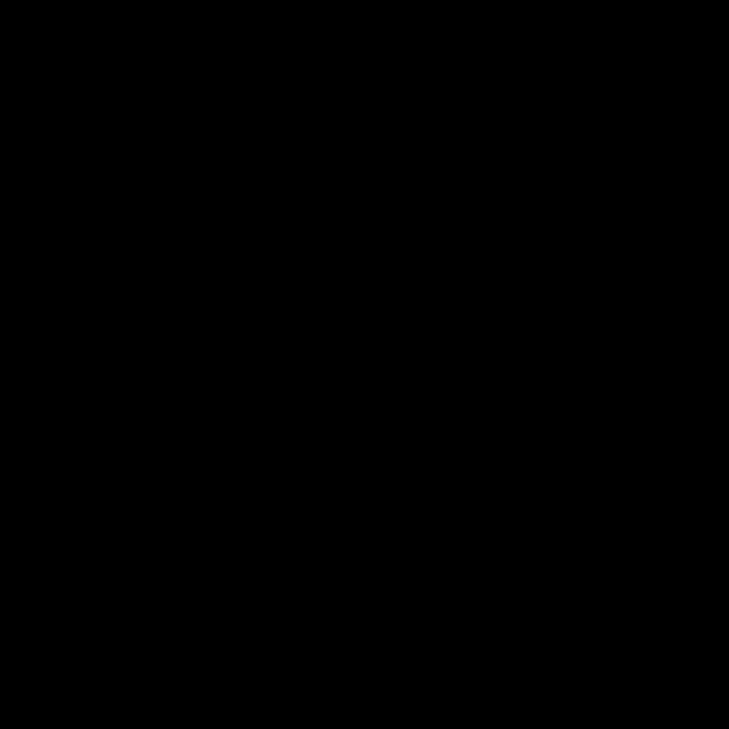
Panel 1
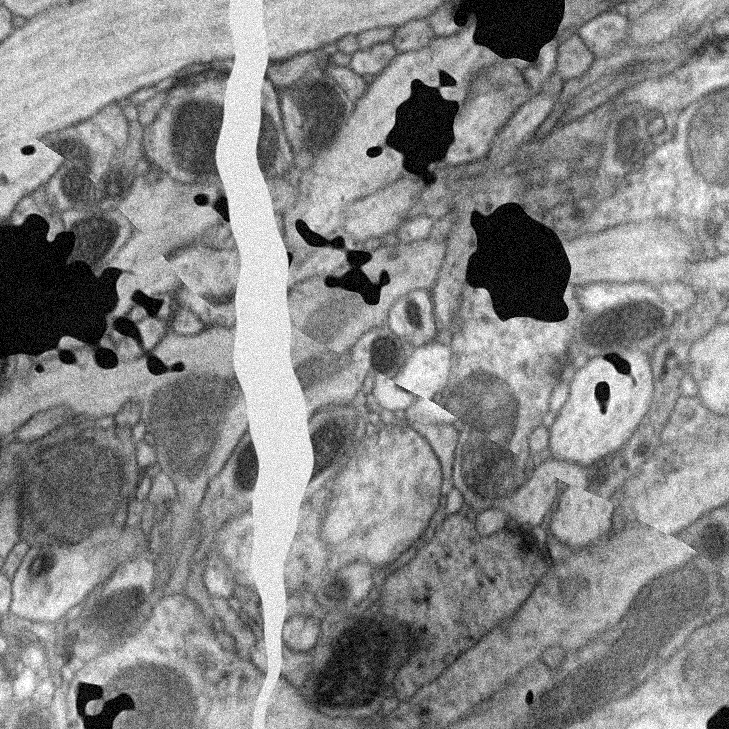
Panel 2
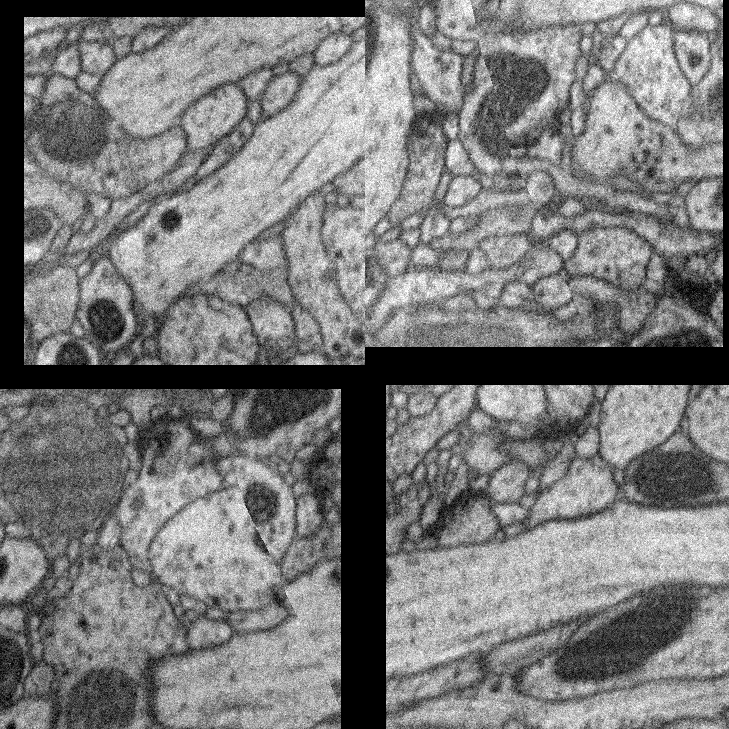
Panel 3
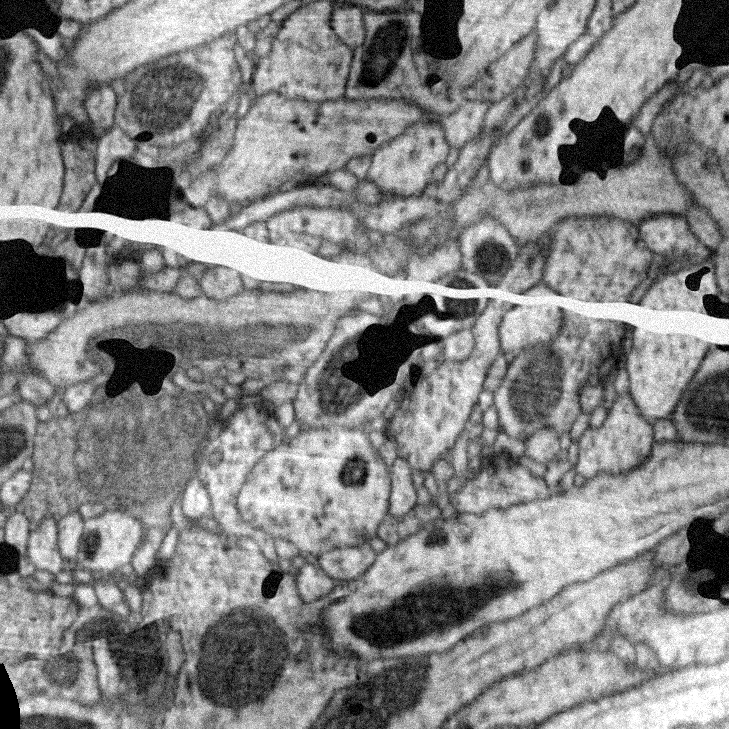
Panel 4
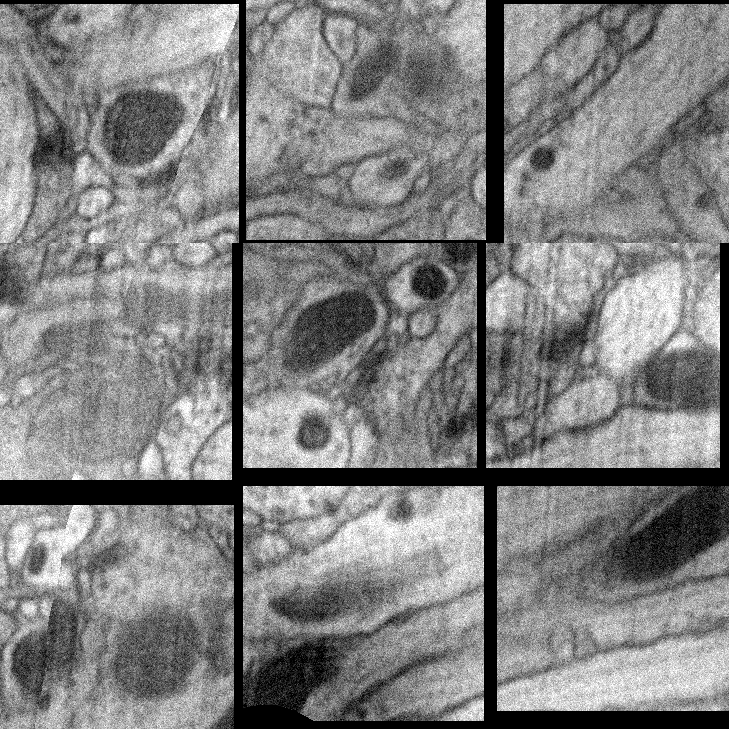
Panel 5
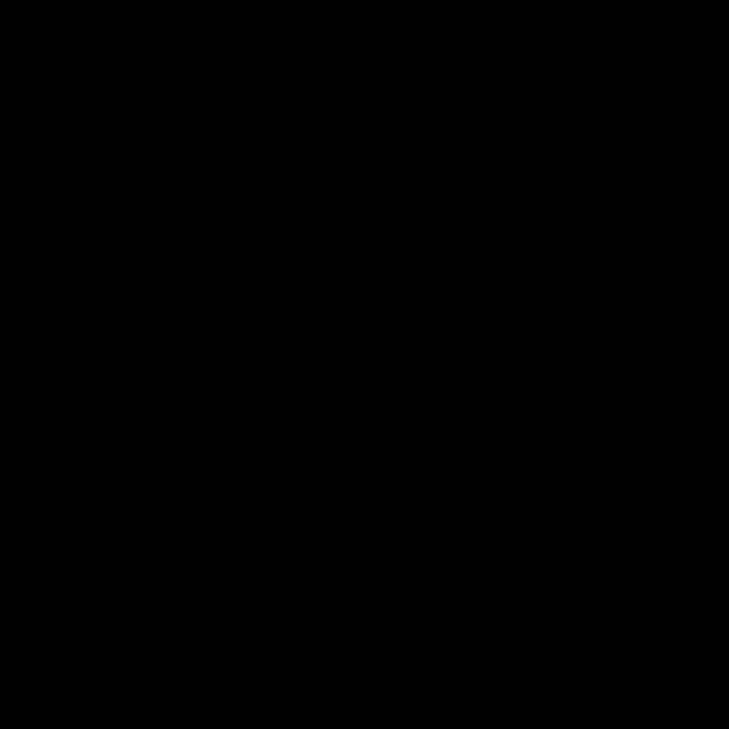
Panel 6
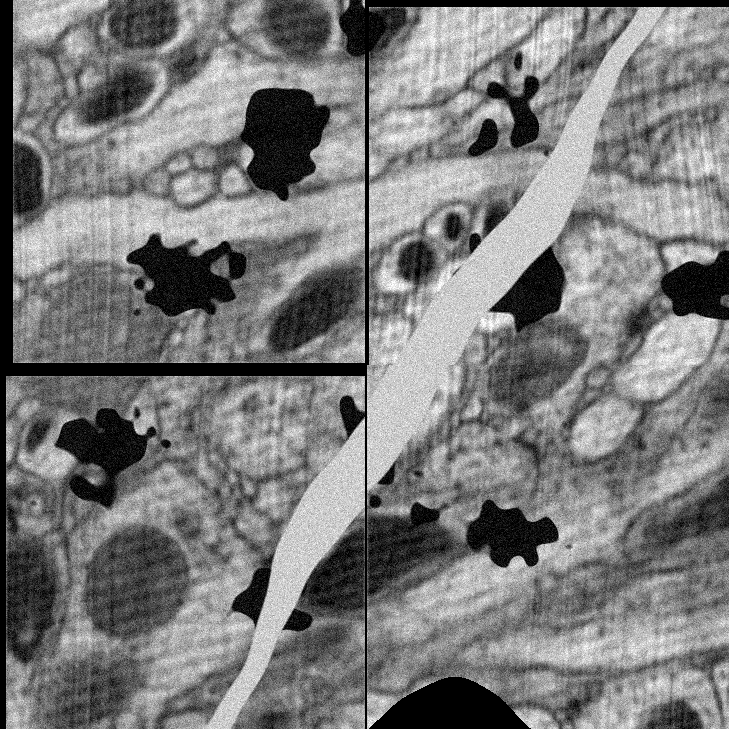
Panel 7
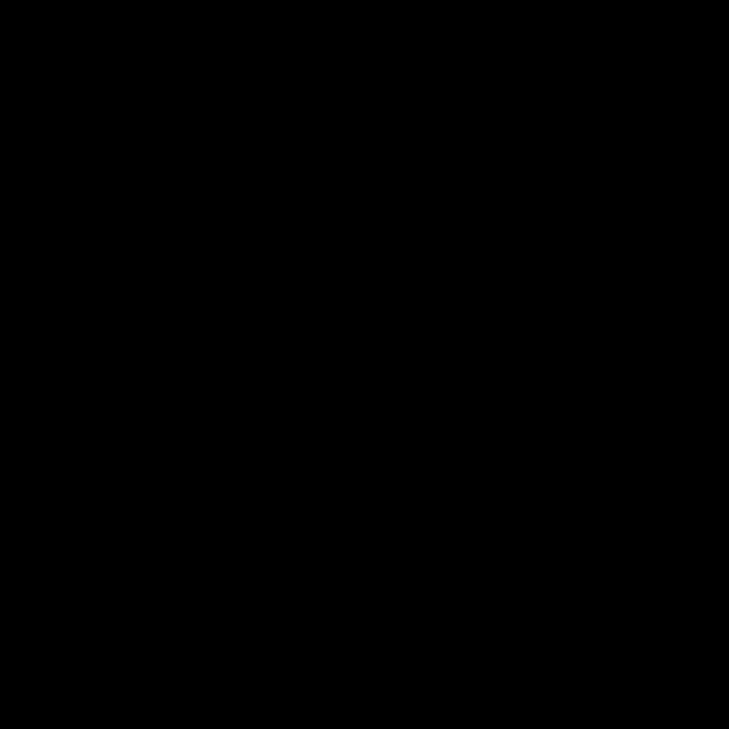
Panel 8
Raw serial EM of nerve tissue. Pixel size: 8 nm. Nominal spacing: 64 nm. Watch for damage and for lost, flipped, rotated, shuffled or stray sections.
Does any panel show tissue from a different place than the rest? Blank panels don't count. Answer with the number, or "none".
none

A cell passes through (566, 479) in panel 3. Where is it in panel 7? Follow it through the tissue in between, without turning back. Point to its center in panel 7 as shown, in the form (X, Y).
(600, 428)

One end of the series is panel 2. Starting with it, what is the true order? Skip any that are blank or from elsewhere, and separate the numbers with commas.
2, 7, 4, 5, 3

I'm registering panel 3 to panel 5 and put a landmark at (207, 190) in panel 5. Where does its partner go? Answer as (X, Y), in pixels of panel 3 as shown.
(552, 191)

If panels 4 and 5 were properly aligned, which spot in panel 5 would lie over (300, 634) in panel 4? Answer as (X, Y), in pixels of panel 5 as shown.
(216, 632)

